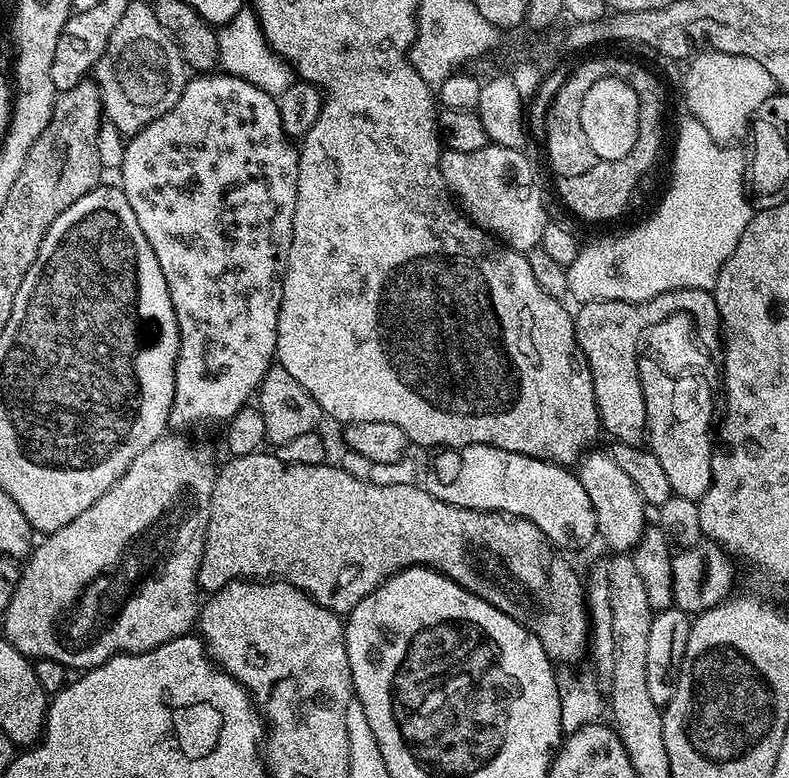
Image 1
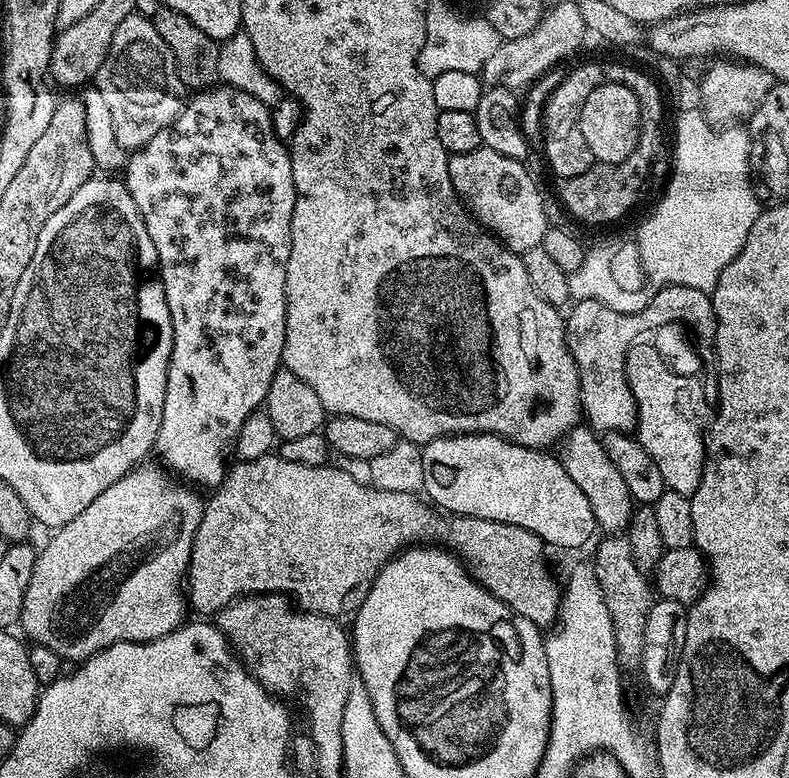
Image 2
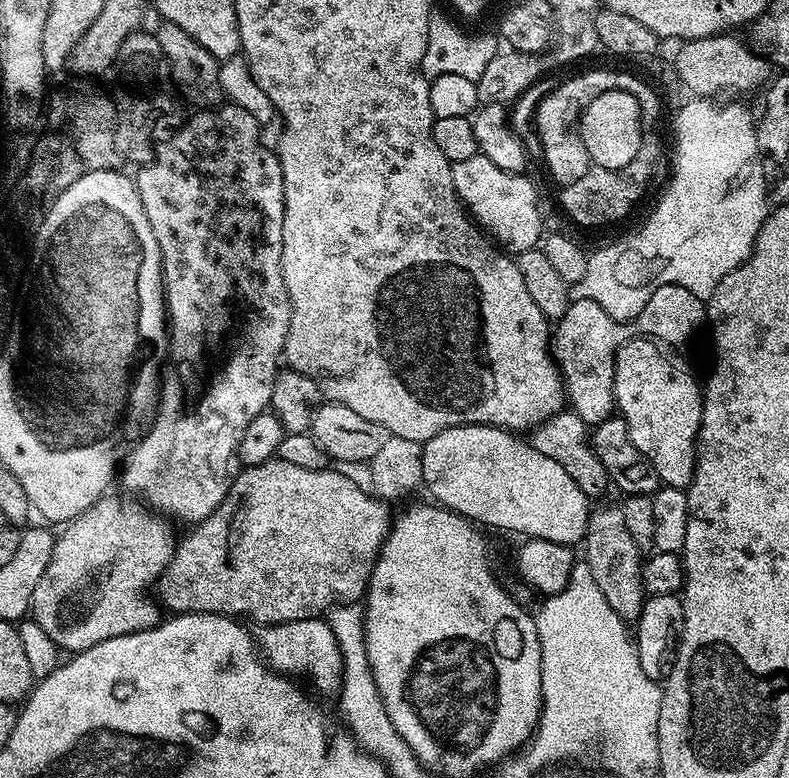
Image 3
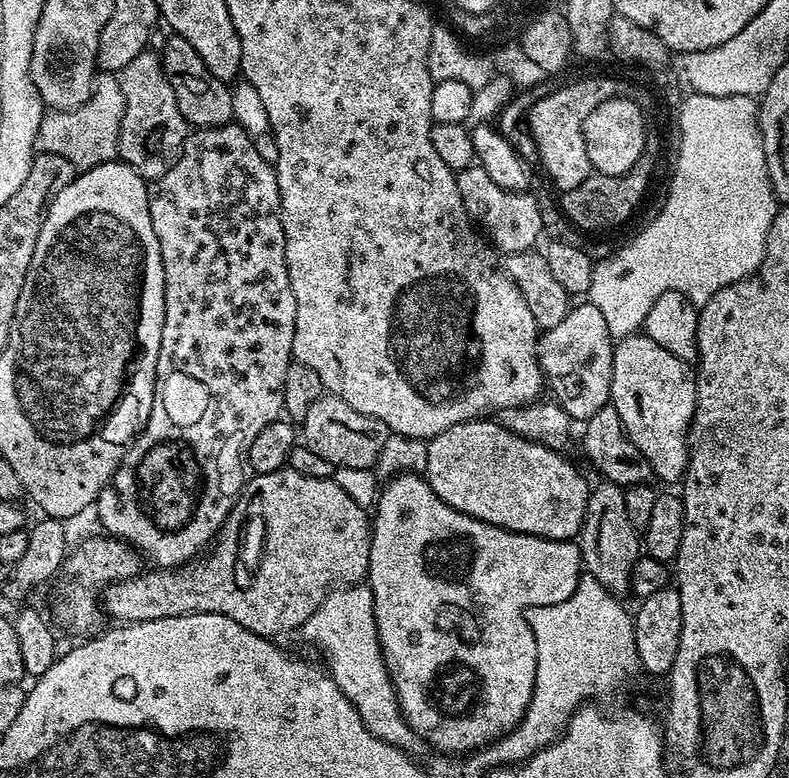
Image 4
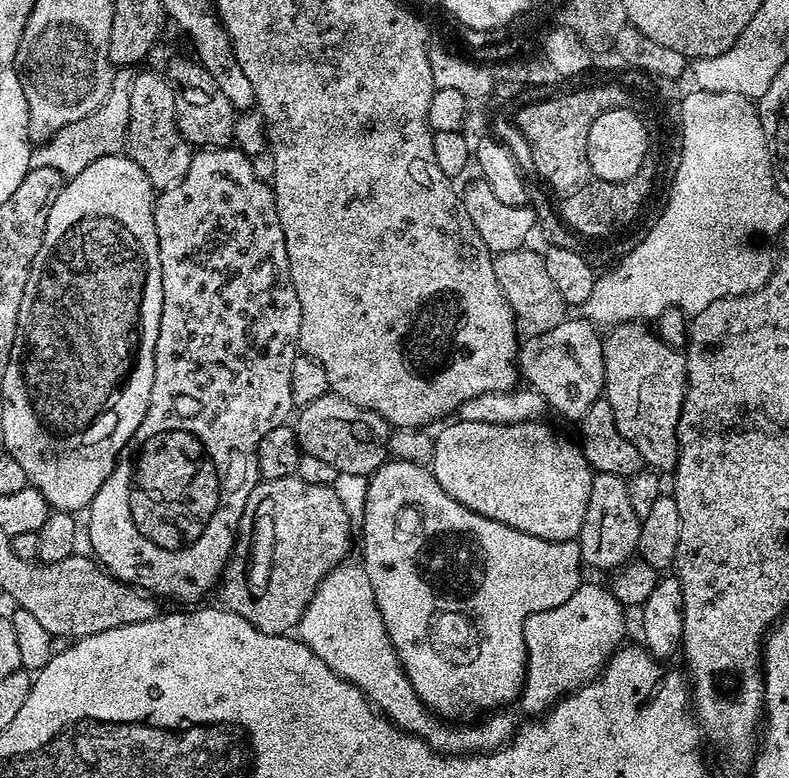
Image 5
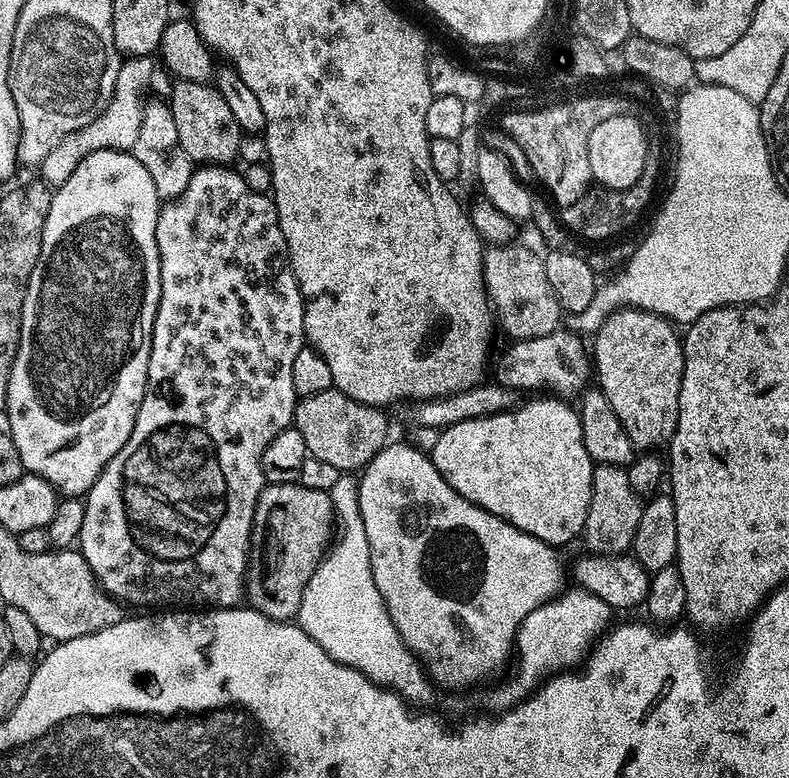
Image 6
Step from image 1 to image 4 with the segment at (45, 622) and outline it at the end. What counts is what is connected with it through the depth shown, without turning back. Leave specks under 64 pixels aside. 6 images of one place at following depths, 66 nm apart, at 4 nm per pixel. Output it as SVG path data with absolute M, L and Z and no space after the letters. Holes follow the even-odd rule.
M107 534L99 535L90 537L81 548L73 547L69 551L64 558L64 567L55 581L57 584L56 593L52 596L51 619L61 633L64 631L72 636L80 636L76 638L91 638L105 627L106 613L102 607L102 593L108 585L117 580L127 580L141 571L141 557L132 545Z

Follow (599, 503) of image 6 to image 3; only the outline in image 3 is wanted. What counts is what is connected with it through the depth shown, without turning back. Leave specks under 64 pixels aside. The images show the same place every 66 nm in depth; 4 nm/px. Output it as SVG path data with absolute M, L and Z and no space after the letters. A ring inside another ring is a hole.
M619 507L600 508L588 517L588 534L582 541L583 559L590 566L590 574L594 574L594 582L598 582L598 590L611 608L625 622L635 622L646 599L642 586L642 550L634 542L630 530L626 530L626 518L622 518Z

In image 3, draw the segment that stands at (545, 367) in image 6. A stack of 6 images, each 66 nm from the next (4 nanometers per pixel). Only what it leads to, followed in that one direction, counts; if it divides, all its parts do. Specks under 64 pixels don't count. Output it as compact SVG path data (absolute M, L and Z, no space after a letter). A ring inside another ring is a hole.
M576 298L571 301L560 320L555 321L550 336L550 351L564 377L564 390L571 411L582 418L582 422L595 426L607 416L613 415L616 408L614 394L614 366L616 349L622 343L621 321L610 318L602 306L593 300Z

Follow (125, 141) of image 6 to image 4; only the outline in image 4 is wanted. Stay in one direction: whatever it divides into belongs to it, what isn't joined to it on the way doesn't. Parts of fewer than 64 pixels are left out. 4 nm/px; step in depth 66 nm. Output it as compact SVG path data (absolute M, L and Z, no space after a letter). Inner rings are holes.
M97 73L91 97L70 111L51 109L39 124L34 150L66 158L78 170L113 163L118 156L119 130L125 103L119 77L115 73Z

